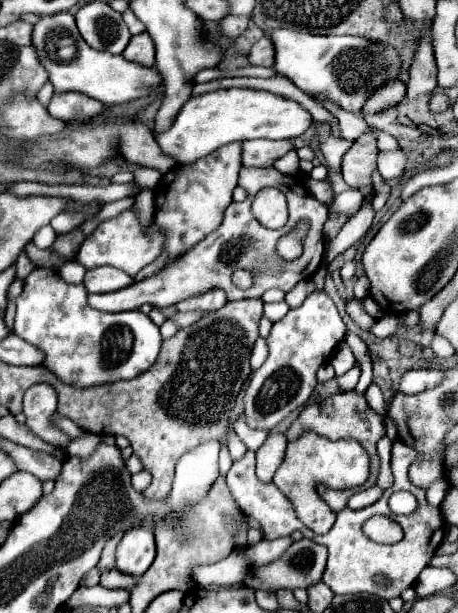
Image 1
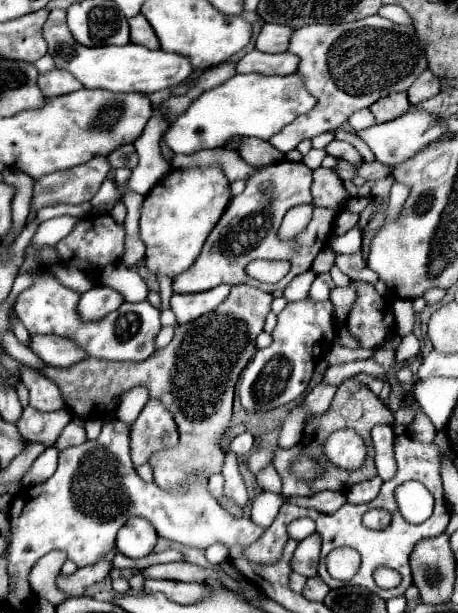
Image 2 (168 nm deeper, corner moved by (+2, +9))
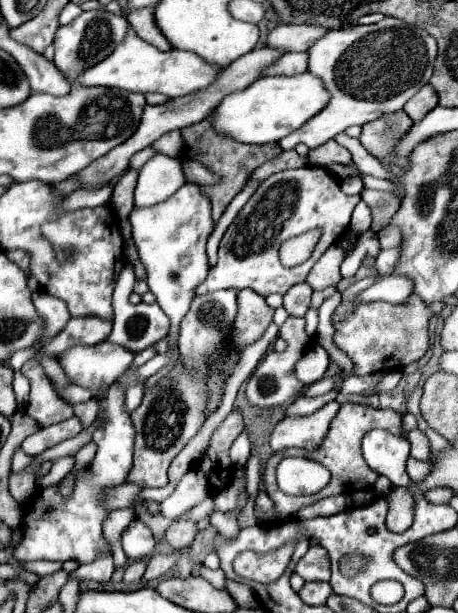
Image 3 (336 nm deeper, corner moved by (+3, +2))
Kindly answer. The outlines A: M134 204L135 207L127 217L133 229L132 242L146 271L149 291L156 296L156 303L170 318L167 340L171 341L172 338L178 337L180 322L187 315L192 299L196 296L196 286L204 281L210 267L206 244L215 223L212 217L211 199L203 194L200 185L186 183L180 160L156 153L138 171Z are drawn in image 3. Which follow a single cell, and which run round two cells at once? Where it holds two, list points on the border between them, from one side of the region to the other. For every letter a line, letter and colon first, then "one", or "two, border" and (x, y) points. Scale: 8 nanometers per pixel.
A: two, border (186, 183), (157, 203), (135, 206)

